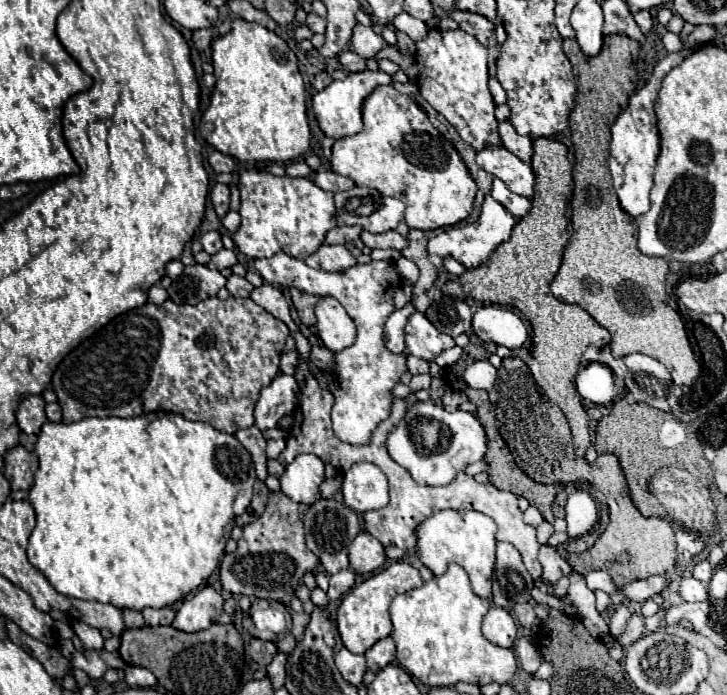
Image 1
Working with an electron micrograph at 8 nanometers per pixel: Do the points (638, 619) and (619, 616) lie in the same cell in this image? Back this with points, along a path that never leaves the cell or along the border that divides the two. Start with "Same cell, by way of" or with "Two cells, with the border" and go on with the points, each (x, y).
Two cells, with the border (617, 639), (626, 631), (628, 622), (632, 619), (634, 613)

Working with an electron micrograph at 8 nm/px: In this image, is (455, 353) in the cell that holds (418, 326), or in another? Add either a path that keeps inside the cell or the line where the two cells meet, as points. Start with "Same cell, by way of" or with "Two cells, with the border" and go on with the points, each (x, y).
Two cells, with the border (434, 361), (442, 352), (445, 352), (446, 350), (453, 348), (455, 345)

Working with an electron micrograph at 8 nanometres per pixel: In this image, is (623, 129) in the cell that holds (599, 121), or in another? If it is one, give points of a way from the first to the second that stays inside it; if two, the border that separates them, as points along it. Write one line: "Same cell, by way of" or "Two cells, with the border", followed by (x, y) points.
Two cells, with the border (622, 209), (618, 195), (614, 190), (610, 169), (608, 168), (611, 129), (618, 116), (628, 106), (630, 98), (639, 88)

